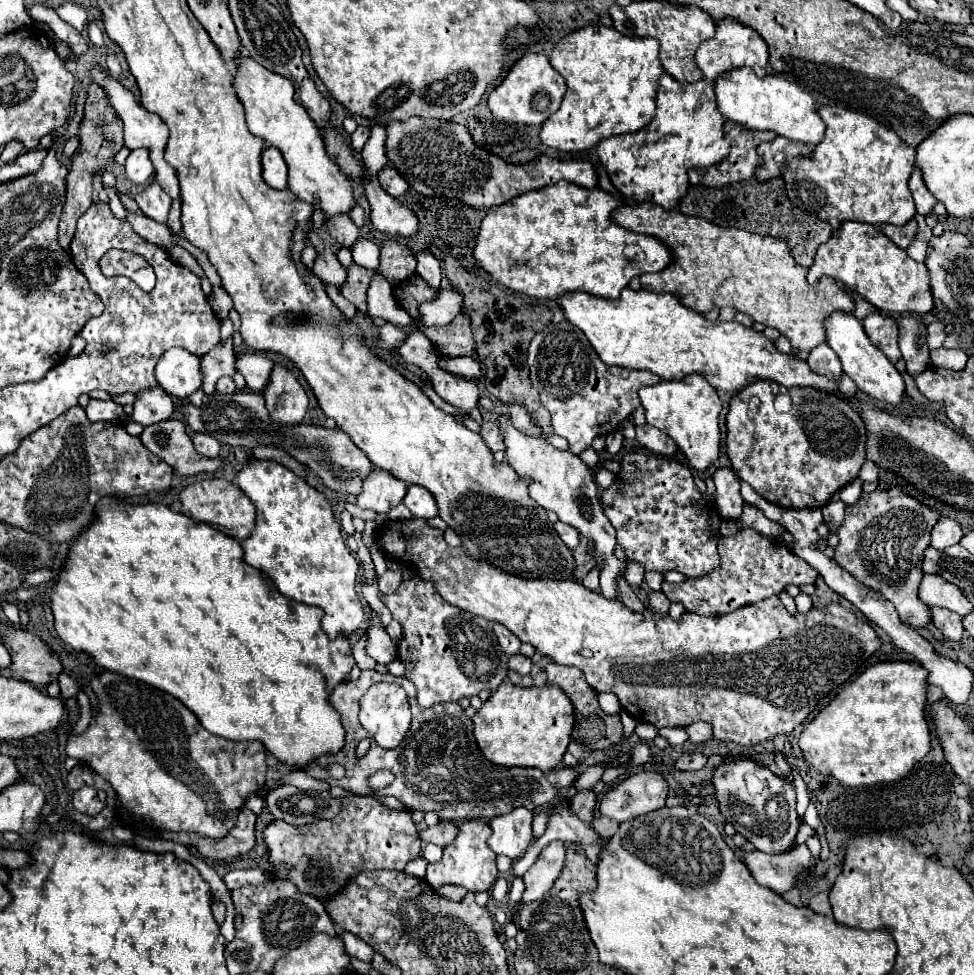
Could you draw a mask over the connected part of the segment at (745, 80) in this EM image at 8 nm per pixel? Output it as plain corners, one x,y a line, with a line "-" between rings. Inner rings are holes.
734,68
734,72
724,72
714,82
718,112
736,124
750,130
772,130
788,140
798,140
806,144
818,144
824,136
824,122
816,114
814,98
800,86
788,82
780,74
768,74
764,78
756,76
752,68

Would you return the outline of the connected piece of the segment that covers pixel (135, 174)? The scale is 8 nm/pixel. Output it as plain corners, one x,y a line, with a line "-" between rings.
144,148
132,150
130,156
126,158
124,168
126,168
128,180
132,180
134,184
146,184
154,176
154,168
148,158
148,150
144,150

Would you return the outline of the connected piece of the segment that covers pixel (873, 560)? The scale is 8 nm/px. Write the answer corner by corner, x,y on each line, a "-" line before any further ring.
880,482
874,492
862,494
856,504
846,506
844,522
836,532
840,546
834,548
834,560
858,582
890,600
900,620
912,628
924,628
932,620
930,608
918,600
918,586
924,576
922,556
930,546
930,530
938,518
928,506
906,496
892,484

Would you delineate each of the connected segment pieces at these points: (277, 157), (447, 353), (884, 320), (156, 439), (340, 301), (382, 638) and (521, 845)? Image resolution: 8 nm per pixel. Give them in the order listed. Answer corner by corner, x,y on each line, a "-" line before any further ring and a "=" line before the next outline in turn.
268,146
262,154
262,170
264,180
268,186
276,190
284,190
288,186
288,168
284,162
284,156
274,146
=
460,312
450,324
444,326
422,326
422,332
430,338
436,352
444,358
456,358
456,356
474,356
474,340
470,332
470,320
464,312
=
874,312
862,320
864,330
870,338
870,342
882,350
890,362
898,362
900,350
898,350
898,326
890,316
884,316
880,312
=
176,418
146,426
140,434
140,440
152,454
186,476
198,472
214,472
222,466
218,456
206,458
194,450
192,440
186,432
186,424
=
326,286
326,288
328,288
330,300
340,308
340,312
342,312
346,318
354,318
354,316
356,316
356,308
338,292
338,288
332,288
332,286
=
374,616
374,626
368,630
368,656
372,656
380,664
388,664
396,658
396,644
388,638
386,630
380,626
380,618
=
516,808
510,814
492,818
492,836
488,838
492,852
518,860
532,842
532,820
534,812
526,808

